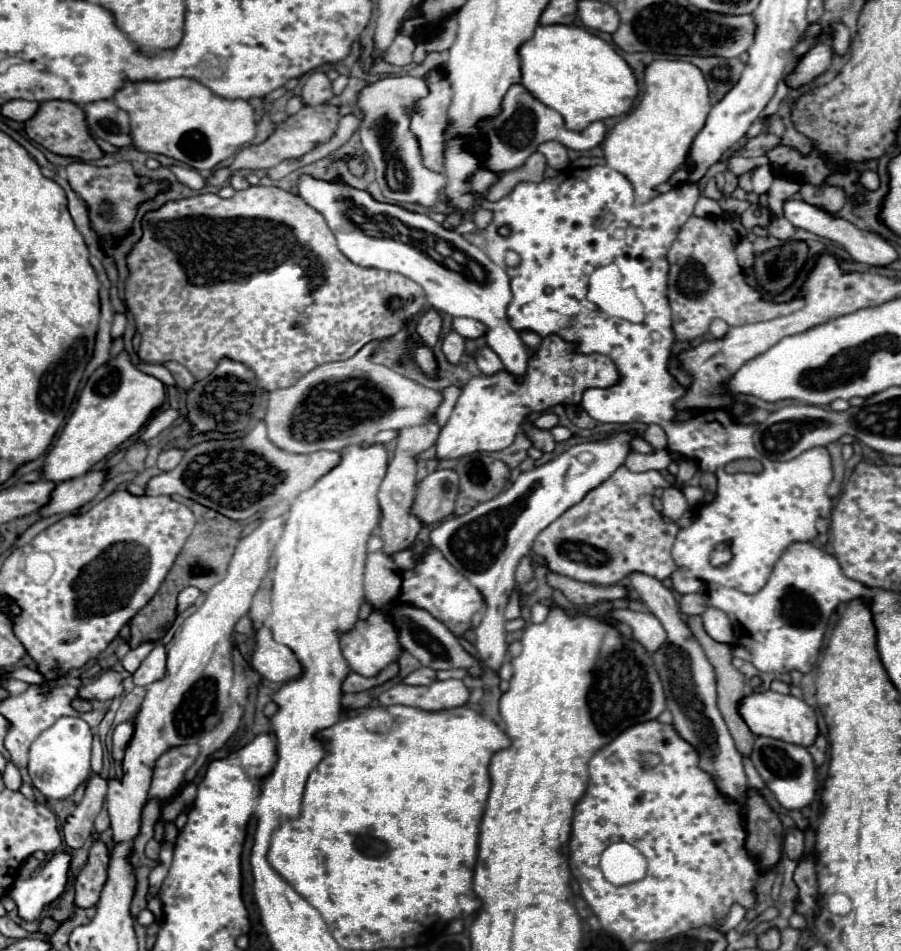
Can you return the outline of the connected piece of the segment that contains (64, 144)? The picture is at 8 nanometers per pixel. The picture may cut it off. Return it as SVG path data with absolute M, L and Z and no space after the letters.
M59 99L43 101L35 119L29 119L25 123L25 131L35 143L47 147L49 151L53 151L57 155L81 159L81 153L103 153L87 133L87 123L85 123L83 109L75 103L71 103L71 101L59 101Z

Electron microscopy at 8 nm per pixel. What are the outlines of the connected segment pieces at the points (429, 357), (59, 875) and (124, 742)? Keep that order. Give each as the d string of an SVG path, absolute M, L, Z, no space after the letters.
M419 347L419 349L413 349L413 361L415 365L429 377L435 377L437 375L437 363L435 363L435 357L431 353L429 347Z
M57 853L49 863L43 865L41 873L33 879L15 881L9 895L17 903L17 915L23 921L35 921L41 915L41 907L55 901L67 883L67 869L71 857L67 853Z
M131 719L131 721L125 721L125 723L119 723L119 725L115 727L115 731L113 731L113 751L111 751L111 755L113 755L113 759L115 759L115 777L117 777L117 779L123 777L121 763L123 763L123 755L125 755L125 749L127 749L127 745L129 745L133 733L135 733L135 723L133 723L133 719Z

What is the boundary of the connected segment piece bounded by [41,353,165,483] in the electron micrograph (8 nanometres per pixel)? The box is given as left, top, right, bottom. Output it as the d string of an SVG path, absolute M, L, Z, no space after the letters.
M119 353L115 359L109 359L87 379L73 415L63 427L53 449L45 455L41 477L53 483L61 483L85 475L95 463L113 453L123 441L133 437L163 401L163 383L151 375L141 373L129 361L127 353Z

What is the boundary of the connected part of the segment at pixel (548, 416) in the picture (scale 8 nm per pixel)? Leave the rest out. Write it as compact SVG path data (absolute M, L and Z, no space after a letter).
M544 412L533 423L535 423L535 427L541 427L541 429L551 429L559 422L559 418L557 415L551 412Z

